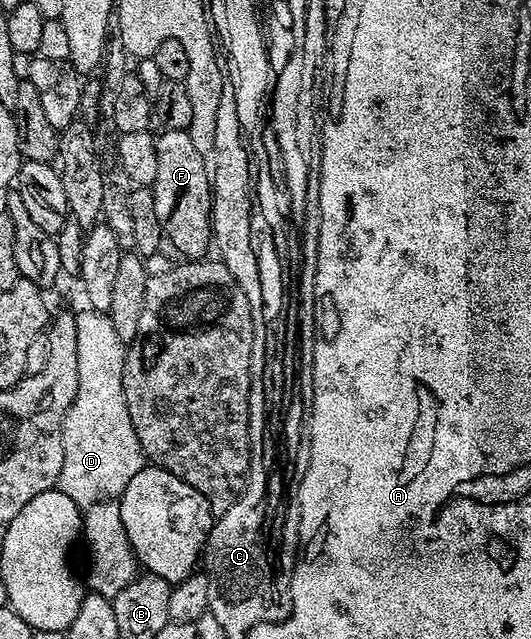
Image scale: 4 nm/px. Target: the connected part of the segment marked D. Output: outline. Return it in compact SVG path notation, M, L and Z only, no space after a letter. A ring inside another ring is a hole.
M84 308L84 311L79 311L79 313L76 314L76 323L78 324L78 392L70 404L68 415L64 417L64 431L62 432L64 459L62 460L62 472L60 473L58 488L63 494L70 496L70 500L74 500L76 506L87 508L93 506L95 502L119 499L124 493L126 484L130 484L130 480L134 480L134 476L138 476L138 472L144 469L146 459L142 452L142 444L138 444L138 436L130 424L130 416L126 408L126 396L122 392L122 368L124 367L124 356L126 353L125 342L120 340L117 333L114 332L114 325L108 318L107 313L91 308Z

